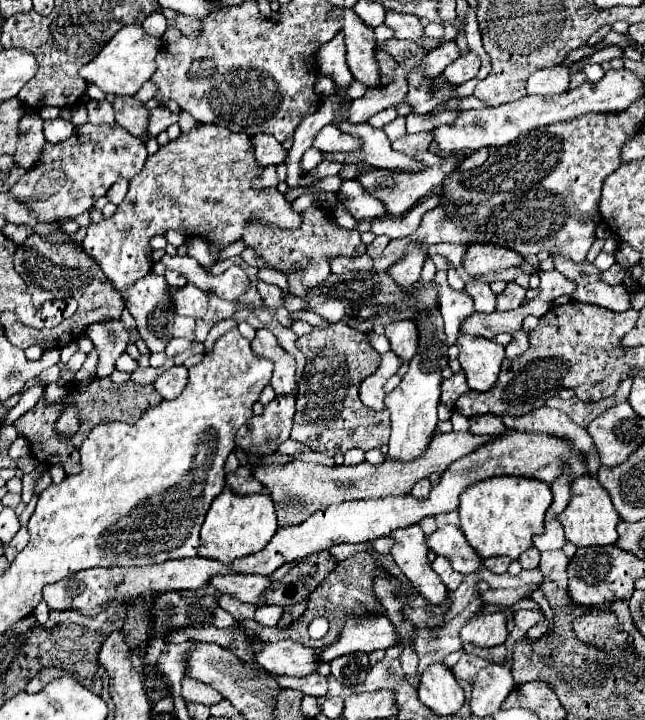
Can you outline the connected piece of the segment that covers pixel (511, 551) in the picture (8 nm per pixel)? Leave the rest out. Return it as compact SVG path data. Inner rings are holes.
M496 476L488 478L482 482L476 482L468 486L460 494L460 526L468 538L468 542L474 546L474 550L482 558L490 556L510 556L512 560L518 560L518 556L532 548L532 536L544 532L544 514L548 506L552 504L552 492L546 482L534 480L534 478L524 478L524 476Z

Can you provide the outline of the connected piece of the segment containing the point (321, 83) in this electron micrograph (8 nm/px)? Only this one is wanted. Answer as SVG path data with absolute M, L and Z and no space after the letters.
M319 74L315 82L315 92L321 97L330 96L334 93L333 81L330 78Z

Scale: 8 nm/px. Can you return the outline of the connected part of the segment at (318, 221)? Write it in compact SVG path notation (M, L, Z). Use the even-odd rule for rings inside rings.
M308 208L302 212L302 226L298 230L280 230L280 228L266 228L262 224L254 224L254 228L246 228L244 242L272 268L278 268L290 274L290 294L306 296L306 290L316 288L330 276L330 258L334 256L362 256L366 254L366 244L362 244L360 234L356 230L344 230L328 222L326 210L322 208ZM310 258L310 266L302 272L292 274L292 266L298 260Z

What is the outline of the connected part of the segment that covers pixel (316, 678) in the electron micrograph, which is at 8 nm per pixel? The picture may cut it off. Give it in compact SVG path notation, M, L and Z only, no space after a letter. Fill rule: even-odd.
M318 672L304 676L304 678L288 678L288 676L286 678L274 676L274 678L278 680L278 684L282 688L296 688L296 690L308 694L308 696L320 698L320 696L326 696L326 692L328 692L328 680L326 680L326 676L322 676Z

